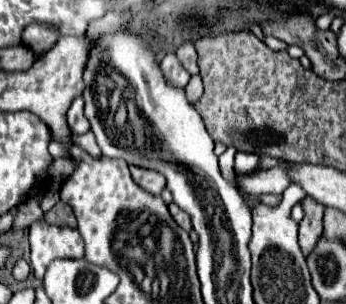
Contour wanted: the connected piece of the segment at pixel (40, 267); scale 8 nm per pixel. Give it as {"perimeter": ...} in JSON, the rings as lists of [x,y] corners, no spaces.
{"perimeter":[[[45,219],[29,227],[31,265],[37,279],[43,279],[47,265],[55,259],[79,259],[85,255],[83,239],[77,229],[49,225]]]}

